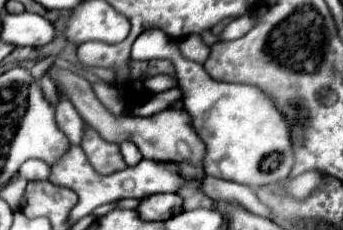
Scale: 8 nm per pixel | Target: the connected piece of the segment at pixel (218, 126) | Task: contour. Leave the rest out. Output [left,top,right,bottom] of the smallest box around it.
[131,30,293,188]

